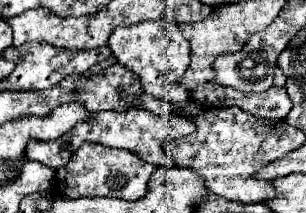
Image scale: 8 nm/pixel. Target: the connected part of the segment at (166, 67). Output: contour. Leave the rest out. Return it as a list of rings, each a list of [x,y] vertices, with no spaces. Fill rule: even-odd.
[[[160,18],[128,28],[116,28],[116,32],[112,32],[112,36],[108,38],[108,46],[120,64],[138,74],[146,94],[176,106],[184,106],[188,102],[188,92],[178,86],[178,78],[190,64],[190,48],[172,20]]]

